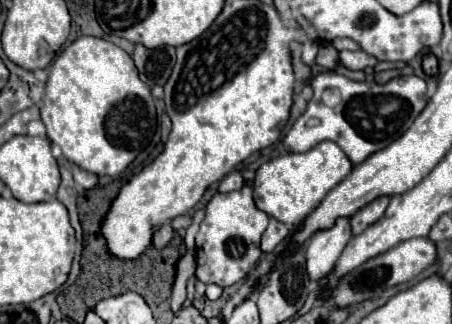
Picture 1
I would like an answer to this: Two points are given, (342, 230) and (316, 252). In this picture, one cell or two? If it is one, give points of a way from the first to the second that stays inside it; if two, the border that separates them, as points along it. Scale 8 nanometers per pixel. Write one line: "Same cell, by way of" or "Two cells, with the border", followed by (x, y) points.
Same cell, by way of (317, 244)

